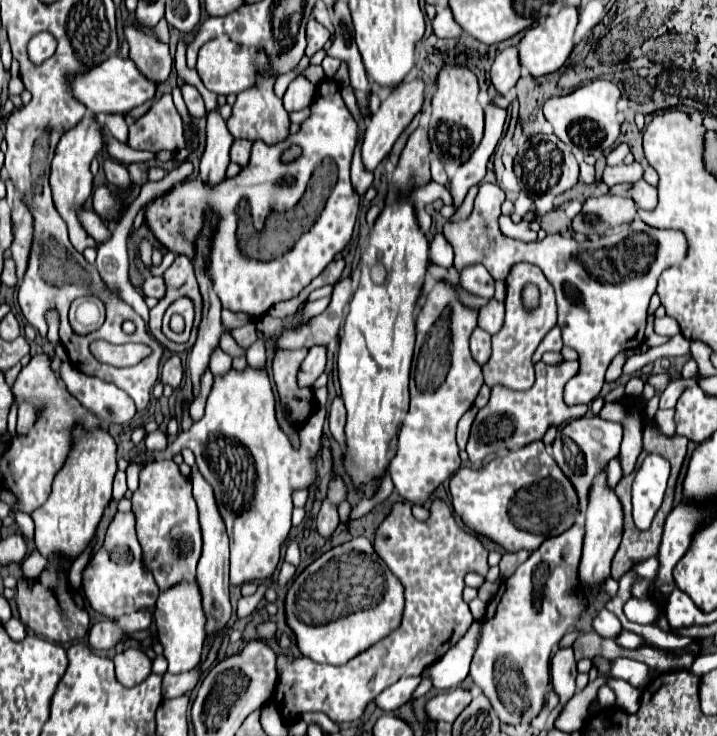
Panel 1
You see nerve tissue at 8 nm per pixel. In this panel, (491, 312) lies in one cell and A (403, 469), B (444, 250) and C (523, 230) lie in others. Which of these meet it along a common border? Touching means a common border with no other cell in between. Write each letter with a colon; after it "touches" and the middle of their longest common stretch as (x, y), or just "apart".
A: touches (477, 317)
B: apart
C: apart

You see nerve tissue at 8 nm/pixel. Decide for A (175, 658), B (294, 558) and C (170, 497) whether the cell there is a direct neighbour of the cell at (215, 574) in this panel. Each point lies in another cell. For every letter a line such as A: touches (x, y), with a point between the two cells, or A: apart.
A: touches (202, 605)
B: apart
C: touches (201, 534)

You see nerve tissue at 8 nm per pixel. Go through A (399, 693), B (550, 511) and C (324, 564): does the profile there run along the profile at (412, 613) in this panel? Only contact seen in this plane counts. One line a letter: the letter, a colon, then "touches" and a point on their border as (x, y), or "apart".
A: touches (395, 682)
B: touches (461, 523)
C: touches (384, 637)

